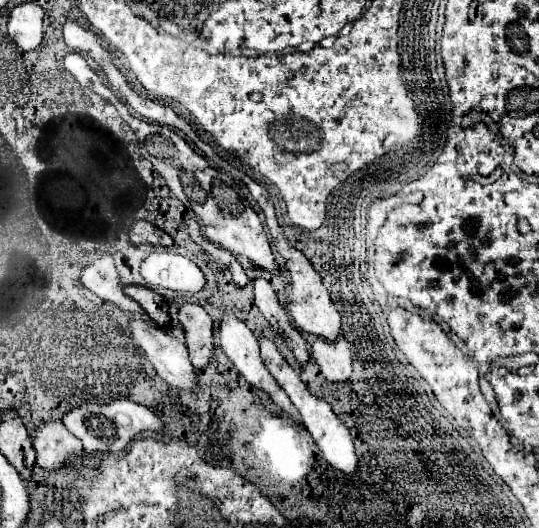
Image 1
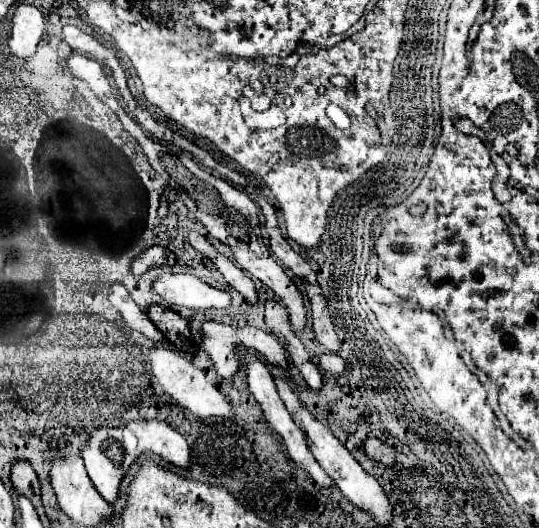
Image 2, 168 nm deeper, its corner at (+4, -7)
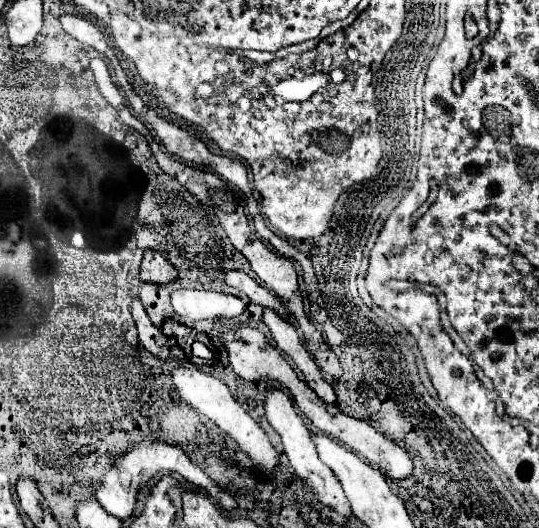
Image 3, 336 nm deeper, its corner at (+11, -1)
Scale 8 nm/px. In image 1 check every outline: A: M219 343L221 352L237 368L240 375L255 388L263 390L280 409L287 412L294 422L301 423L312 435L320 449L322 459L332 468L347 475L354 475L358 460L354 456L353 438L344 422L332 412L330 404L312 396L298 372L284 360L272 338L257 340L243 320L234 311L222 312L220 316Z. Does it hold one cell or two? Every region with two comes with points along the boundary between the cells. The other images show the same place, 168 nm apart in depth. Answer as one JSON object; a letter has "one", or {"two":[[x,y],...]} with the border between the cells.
{"A":{"two":[[259,341],[258,348],[263,365],[283,389],[297,410],[301,422]]}}

